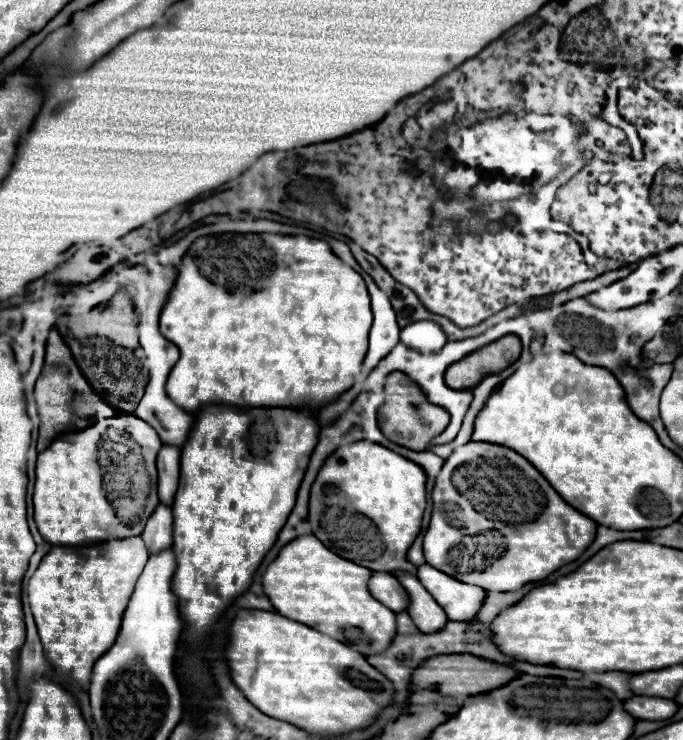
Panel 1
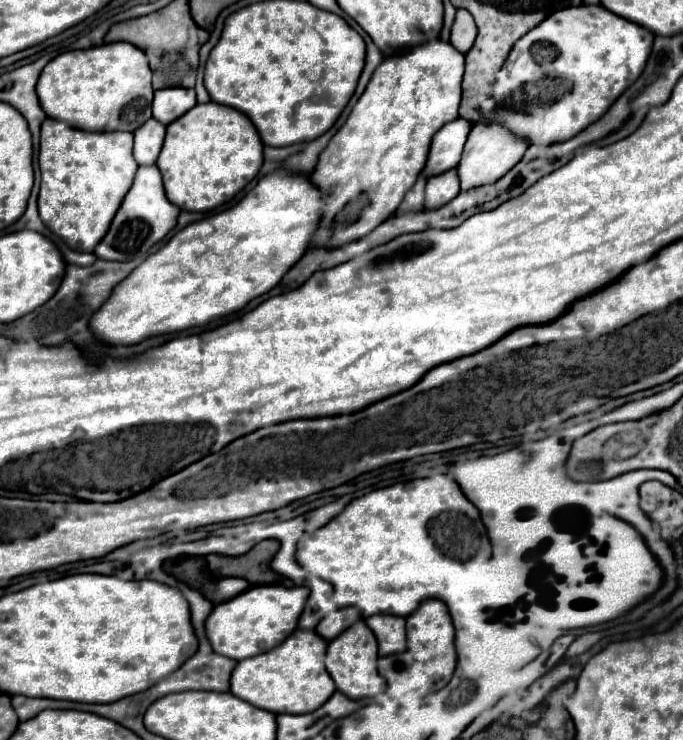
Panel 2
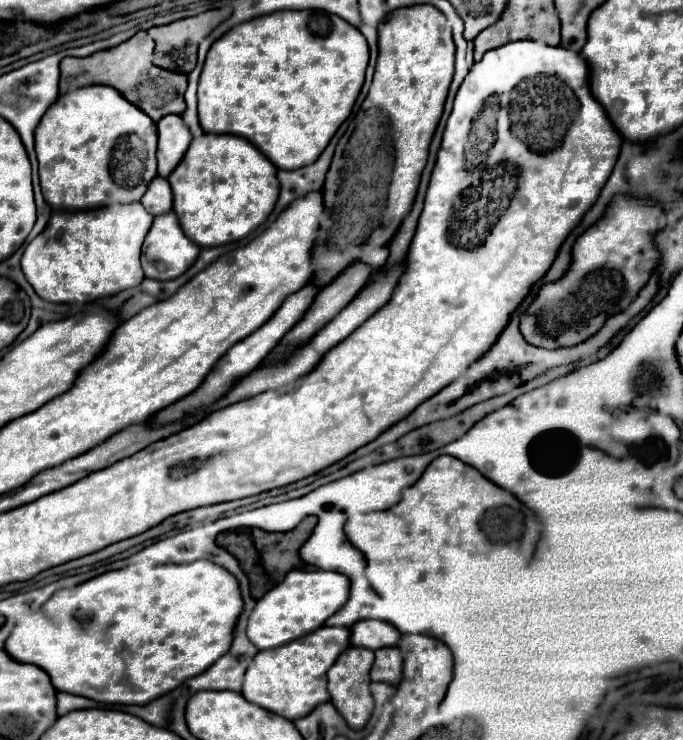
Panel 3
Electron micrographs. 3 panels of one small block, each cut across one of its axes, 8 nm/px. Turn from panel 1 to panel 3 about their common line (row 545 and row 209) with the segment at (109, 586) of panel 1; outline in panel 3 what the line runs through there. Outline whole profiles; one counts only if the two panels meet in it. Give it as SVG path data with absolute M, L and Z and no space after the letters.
M140 202L90 212L52 212L44 232L26 246L22 272L42 300L56 304L86 304L136 288L144 280L140 250L152 222Z

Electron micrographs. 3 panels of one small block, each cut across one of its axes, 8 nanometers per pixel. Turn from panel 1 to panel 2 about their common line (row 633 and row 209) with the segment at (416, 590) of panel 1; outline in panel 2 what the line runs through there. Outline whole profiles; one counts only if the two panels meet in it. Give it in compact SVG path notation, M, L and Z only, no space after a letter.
M456 170L438 174L428 178L426 192L424 192L424 210L434 210L438 206L444 206L444 202L450 202L460 192Z

